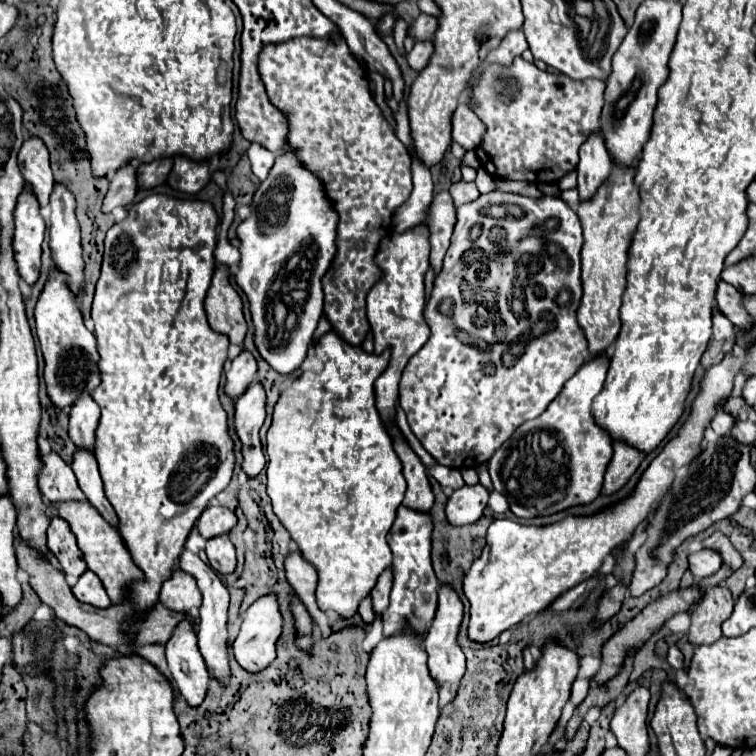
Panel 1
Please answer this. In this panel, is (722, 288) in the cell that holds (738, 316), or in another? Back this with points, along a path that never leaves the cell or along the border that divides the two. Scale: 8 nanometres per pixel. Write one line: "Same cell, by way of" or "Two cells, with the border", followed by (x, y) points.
Same cell, by way of (729, 308)

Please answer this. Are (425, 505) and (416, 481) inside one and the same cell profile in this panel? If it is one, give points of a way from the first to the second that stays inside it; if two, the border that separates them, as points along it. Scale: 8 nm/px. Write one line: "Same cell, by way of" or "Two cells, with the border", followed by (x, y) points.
Same cell, by way of (422, 489)

